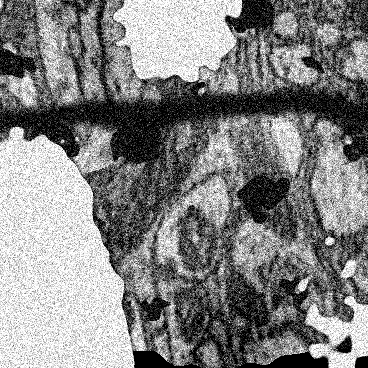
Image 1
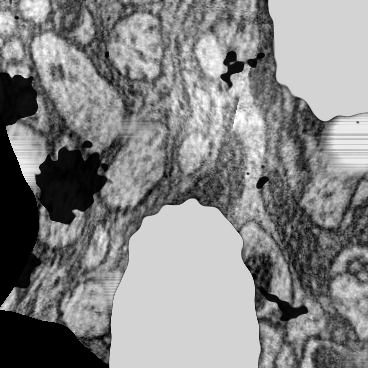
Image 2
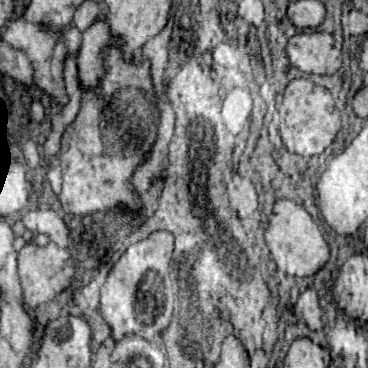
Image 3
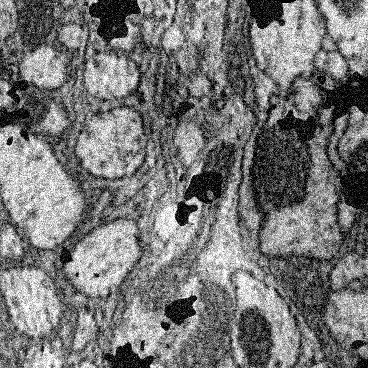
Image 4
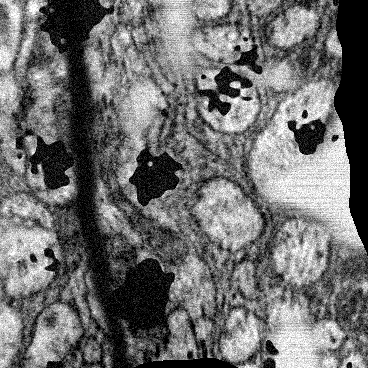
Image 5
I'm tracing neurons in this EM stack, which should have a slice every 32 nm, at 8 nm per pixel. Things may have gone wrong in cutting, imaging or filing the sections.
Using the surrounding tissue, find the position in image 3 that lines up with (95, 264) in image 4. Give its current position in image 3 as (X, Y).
(302, 247)

